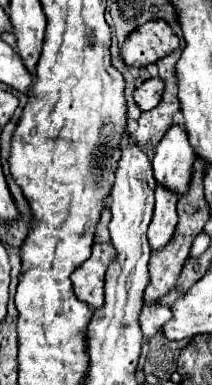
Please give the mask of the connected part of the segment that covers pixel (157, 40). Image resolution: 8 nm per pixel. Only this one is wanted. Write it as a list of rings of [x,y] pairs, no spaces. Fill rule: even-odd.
[[[149,20],[145,26],[129,34],[121,48],[127,66],[143,68],[179,48],[179,38],[165,20]]]

